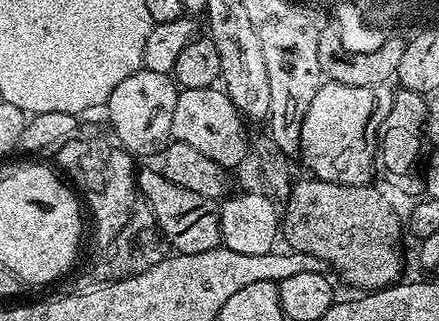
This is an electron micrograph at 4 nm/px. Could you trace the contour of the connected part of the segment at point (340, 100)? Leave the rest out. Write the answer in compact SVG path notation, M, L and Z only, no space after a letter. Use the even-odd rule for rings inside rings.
M330 80L321 84L302 121L299 152L315 180L343 185L367 185L373 180L376 139L386 115L390 115L392 95L388 85L350 87Z

